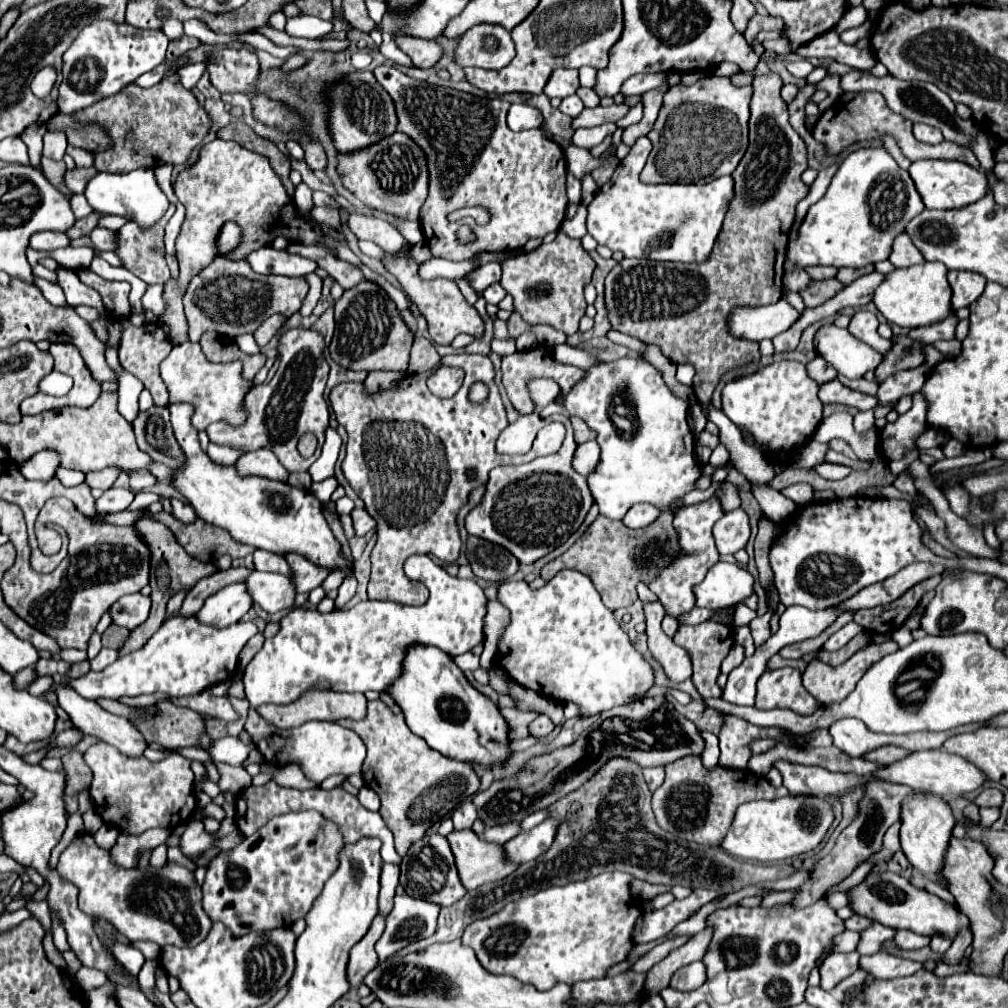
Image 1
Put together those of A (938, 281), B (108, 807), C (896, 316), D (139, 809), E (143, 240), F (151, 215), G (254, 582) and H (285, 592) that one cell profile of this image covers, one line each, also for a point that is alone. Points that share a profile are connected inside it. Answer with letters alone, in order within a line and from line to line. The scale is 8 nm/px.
A C
B D
E
F
G H

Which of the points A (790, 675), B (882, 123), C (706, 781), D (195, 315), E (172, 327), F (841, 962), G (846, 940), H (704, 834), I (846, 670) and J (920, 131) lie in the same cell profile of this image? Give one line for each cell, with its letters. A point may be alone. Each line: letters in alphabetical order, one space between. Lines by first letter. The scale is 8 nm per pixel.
A
B
C H
D
E
F
G
I
J

